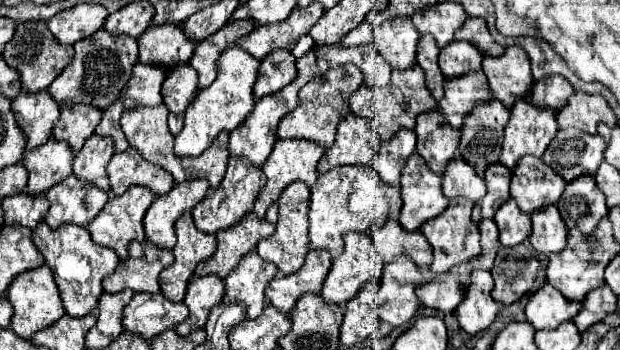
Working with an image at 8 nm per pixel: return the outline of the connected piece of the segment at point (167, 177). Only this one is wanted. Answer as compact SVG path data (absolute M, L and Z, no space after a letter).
M127 148L123 154L115 154L107 166L107 174L113 194L123 194L127 186L133 184L149 188L155 196L165 196L173 188L171 174L147 162L135 148Z

